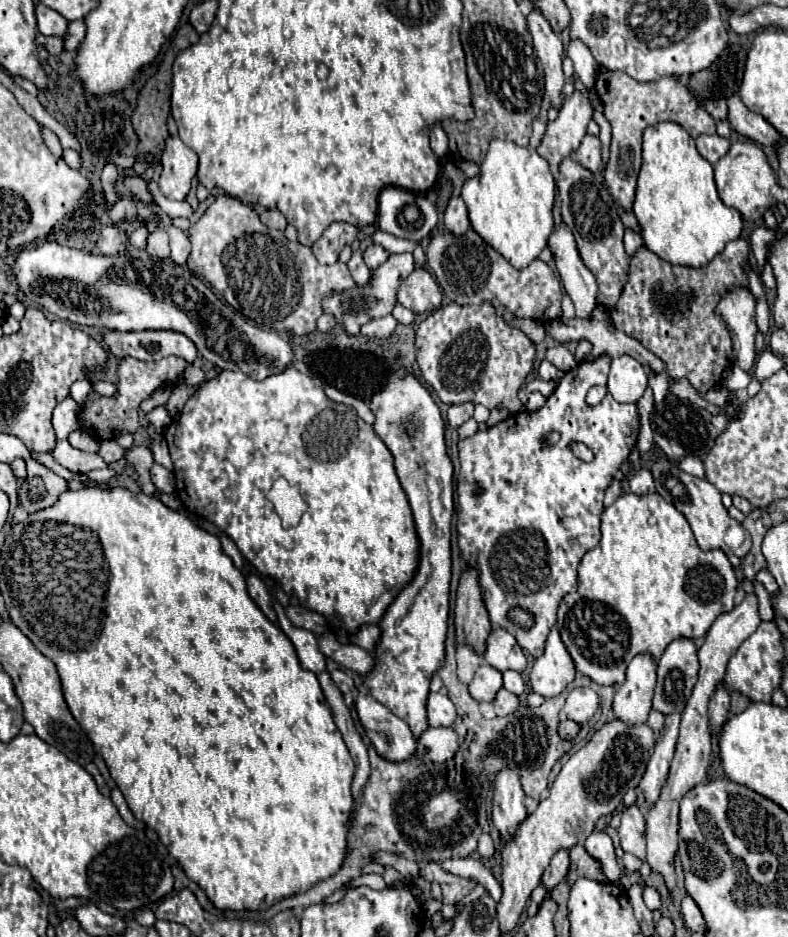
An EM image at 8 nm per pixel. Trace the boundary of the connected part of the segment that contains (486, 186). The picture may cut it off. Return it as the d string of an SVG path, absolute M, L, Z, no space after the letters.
M491 140L479 176L463 184L461 198L467 206L471 228L513 268L527 268L547 246L547 238L553 232L555 180L547 160L537 152L509 140Z

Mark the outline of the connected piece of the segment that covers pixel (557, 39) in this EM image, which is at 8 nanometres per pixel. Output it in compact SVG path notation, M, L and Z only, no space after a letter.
M541 8L531 10L531 14L527 16L527 28L533 36L533 44L535 44L539 62L543 64L543 70L545 70L545 88L551 98L551 104L561 108L563 104L561 88L565 84L565 76L561 70L561 56L563 56L561 36L553 32Z

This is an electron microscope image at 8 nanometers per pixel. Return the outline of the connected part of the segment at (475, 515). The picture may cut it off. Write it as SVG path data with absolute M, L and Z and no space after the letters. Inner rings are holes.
M605 354L591 362L581 362L559 380L555 392L547 398L541 410L517 412L487 430L477 430L471 438L459 440L461 472L457 476L457 542L461 556L465 562L475 562L491 626L513 634L517 644L535 658L543 654L547 634L557 622L557 608L563 596L577 590L577 566L581 558L599 544L605 488L611 484L613 474L629 458L637 442L639 414L635 404L615 402L611 394L605 394L597 406L585 402L591 386L607 386L609 366L611 358ZM549 432L561 434L559 442L553 446L543 444L543 436ZM571 440L587 444L595 454L593 462L581 462L575 458L569 450ZM477 486L483 488L481 494L475 494ZM515 604L535 614L535 626L531 626L531 630L519 630L509 622L507 610Z

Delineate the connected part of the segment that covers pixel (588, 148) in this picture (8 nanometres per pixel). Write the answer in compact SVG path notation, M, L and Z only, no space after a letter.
M587 134L579 146L579 150L575 152L575 160L585 166L587 170L591 170L593 174L599 172L601 166L601 140L597 136Z

